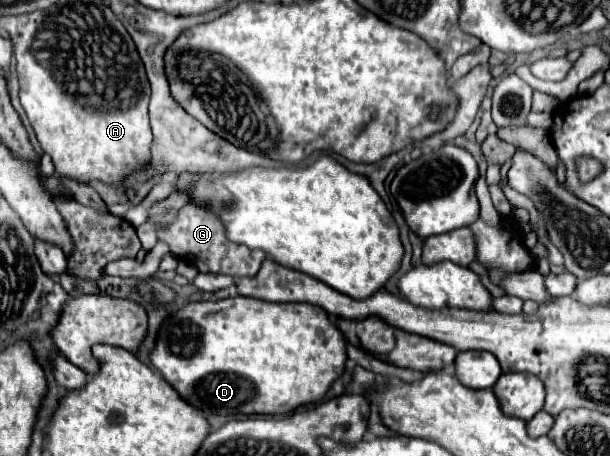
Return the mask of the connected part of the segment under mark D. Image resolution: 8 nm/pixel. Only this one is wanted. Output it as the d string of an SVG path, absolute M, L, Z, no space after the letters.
M237 296L217 302L191 302L179 308L161 326L151 362L189 404L205 414L287 414L297 406L319 402L327 394L345 370L347 344L341 330L319 306Z

